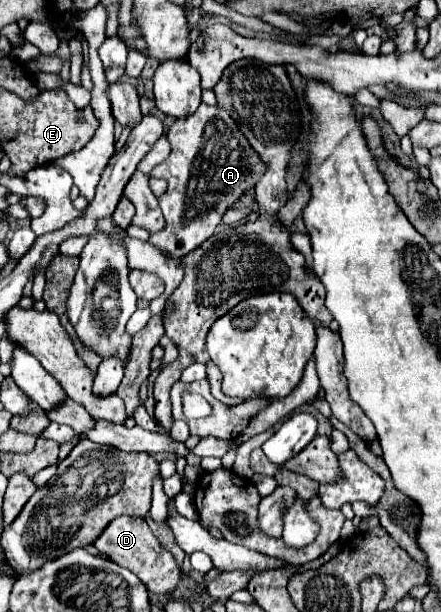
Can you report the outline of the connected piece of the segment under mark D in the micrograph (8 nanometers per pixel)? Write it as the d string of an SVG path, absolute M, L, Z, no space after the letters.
M130 517L114 519L114 523L110 523L110 527L106 527L106 531L96 539L94 547L102 555L106 555L110 561L118 563L120 567L130 569L152 593L170 595L182 581L180 567L176 565L172 553L168 553L158 543L158 539L154 537L154 533L150 531L150 527L146 525L144 519L130 519Z

